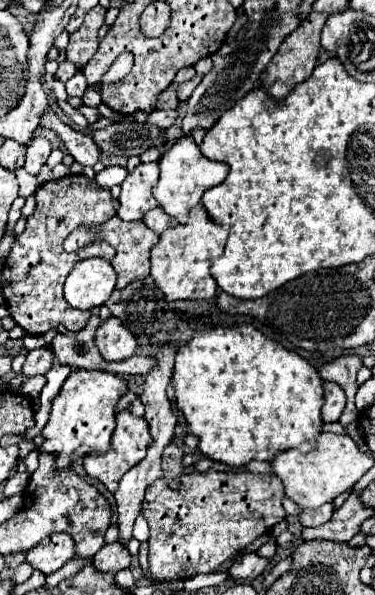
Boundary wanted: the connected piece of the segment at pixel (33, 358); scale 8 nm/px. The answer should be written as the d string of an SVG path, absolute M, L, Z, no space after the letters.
M41 347L41 349L33 349L27 355L27 361L23 365L23 373L33 377L33 375L45 375L53 365L53 349L49 347Z

